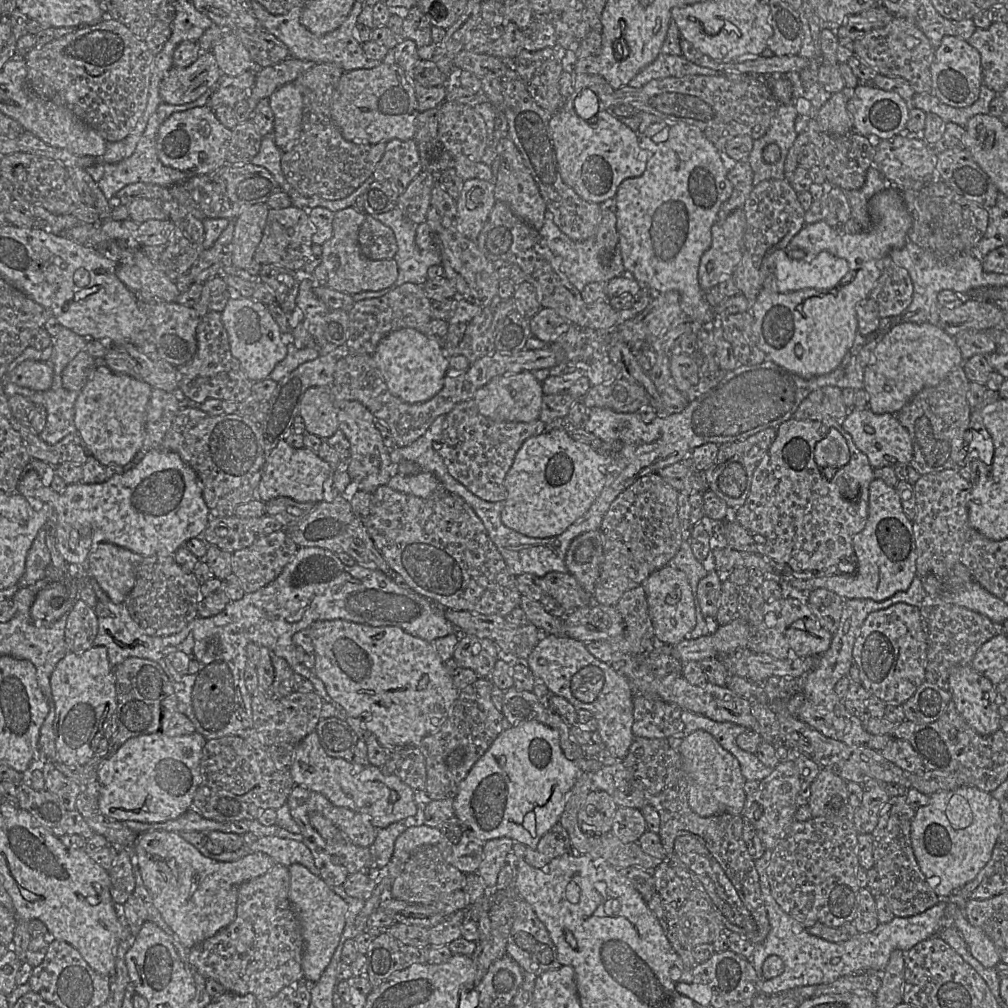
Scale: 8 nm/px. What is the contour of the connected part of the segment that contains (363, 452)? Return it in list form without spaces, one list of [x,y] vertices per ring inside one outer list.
[[[339,400],[341,430],[350,438],[353,446],[352,463],[355,479],[365,490],[376,490],[389,484],[396,475],[392,452],[388,450],[378,424],[378,417],[371,407],[357,400]]]

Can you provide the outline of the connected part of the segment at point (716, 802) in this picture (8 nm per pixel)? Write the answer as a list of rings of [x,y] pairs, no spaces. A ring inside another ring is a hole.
[[[694,729],[682,736],[680,754],[687,774],[690,803],[695,811],[704,815],[743,813],[747,803],[744,774],[733,752],[724,747],[710,731]]]

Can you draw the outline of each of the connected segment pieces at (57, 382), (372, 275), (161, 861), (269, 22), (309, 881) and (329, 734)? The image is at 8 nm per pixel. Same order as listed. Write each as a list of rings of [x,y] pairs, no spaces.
[[[62,372],[60,378],[53,380],[53,387],[48,385],[44,389],[32,389],[15,383],[14,388],[33,405],[44,408],[46,420],[39,432],[44,443],[54,444],[67,435],[76,434],[73,413],[77,391],[63,387]]]
[[[354,206],[336,211],[336,233],[324,246],[323,260],[316,270],[316,278],[325,287],[333,290],[358,294],[377,291],[393,285],[400,275],[400,265],[394,257],[372,258],[361,244],[361,231],[367,213]]]
[[[140,832],[131,845],[132,860],[136,860],[151,895],[153,906],[173,938],[185,951],[193,950],[210,937],[229,928],[237,919],[238,891],[267,874],[276,862],[265,853],[255,853],[239,862],[221,862],[202,855],[180,834],[172,832]]]
[[[250,1],[250,9],[258,18],[264,30],[279,39],[289,51],[289,55],[298,61],[312,63],[330,63],[345,71],[359,71],[373,67],[375,61],[363,53],[363,43],[357,34],[359,16],[363,3],[357,1],[348,18],[335,30],[327,33],[315,33],[301,24],[302,8],[294,8],[283,14],[273,14],[261,4]]]
[[[305,865],[289,867],[288,890],[304,937],[304,978],[315,982],[332,963],[348,926],[351,907],[321,875],[314,874]]]
[[[322,717],[316,727],[316,734],[330,755],[358,763],[372,763],[366,741],[355,734],[345,719]]]

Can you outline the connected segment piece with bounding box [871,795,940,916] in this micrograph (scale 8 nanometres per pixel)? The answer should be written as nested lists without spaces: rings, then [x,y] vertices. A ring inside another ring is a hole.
[[[892,796],[881,813],[879,822],[871,833],[874,844],[874,866],[882,880],[882,894],[893,907],[896,916],[923,912],[940,898],[930,882],[921,873],[912,848],[911,823],[915,809],[905,796]]]

